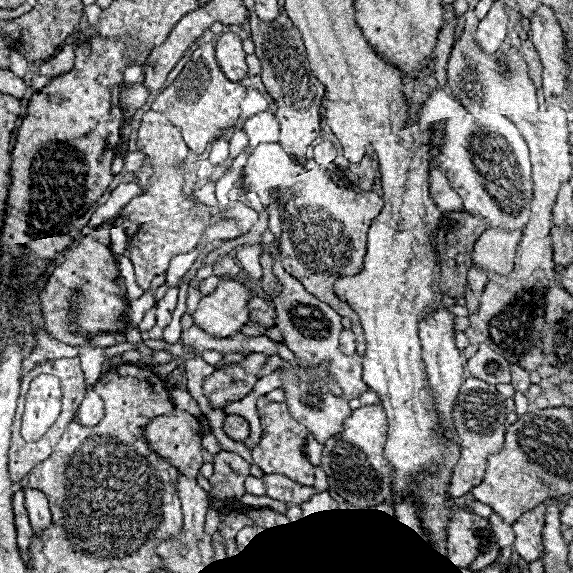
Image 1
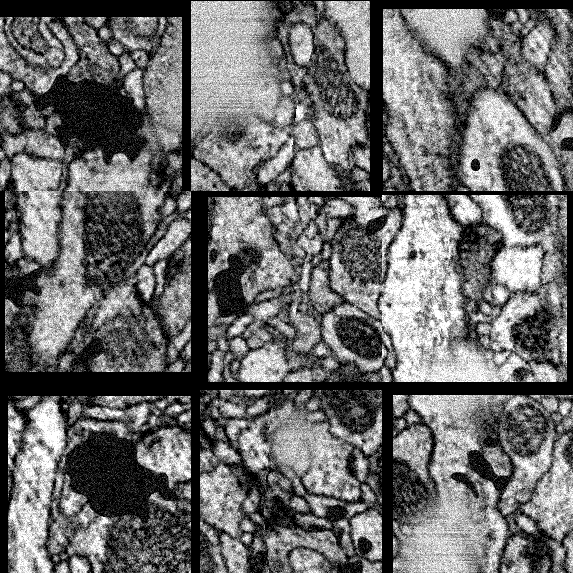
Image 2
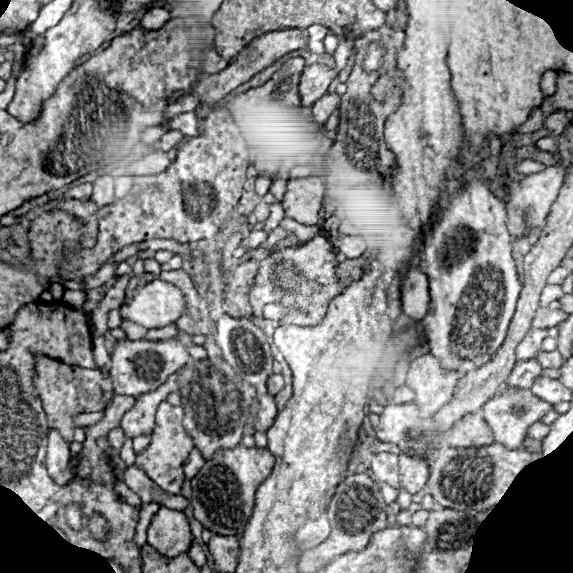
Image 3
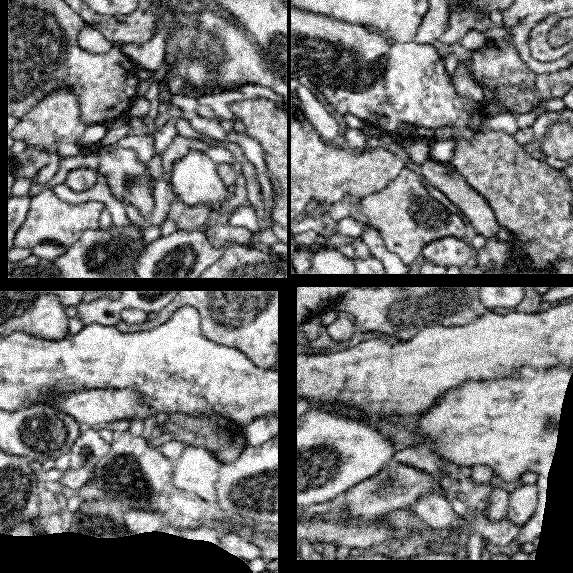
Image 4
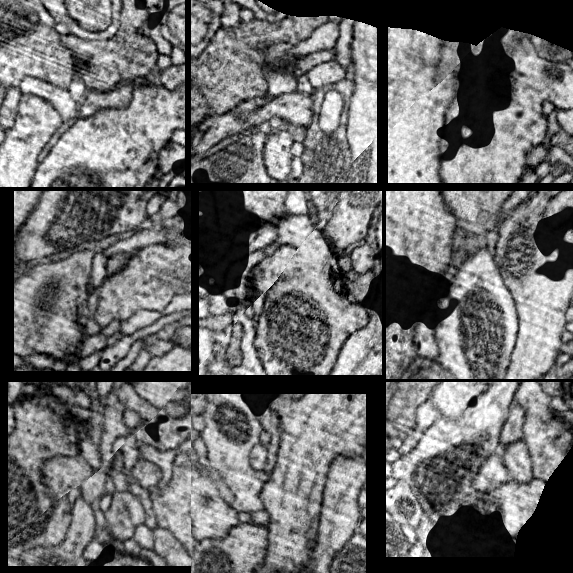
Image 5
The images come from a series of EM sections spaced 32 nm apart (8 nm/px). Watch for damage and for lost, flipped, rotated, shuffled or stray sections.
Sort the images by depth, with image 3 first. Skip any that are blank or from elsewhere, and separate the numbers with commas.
3, 2, 4, 1, 5

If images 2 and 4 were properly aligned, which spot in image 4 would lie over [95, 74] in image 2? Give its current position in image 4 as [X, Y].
[519, 88]

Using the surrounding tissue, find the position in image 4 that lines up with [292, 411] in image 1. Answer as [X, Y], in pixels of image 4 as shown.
[88, 235]

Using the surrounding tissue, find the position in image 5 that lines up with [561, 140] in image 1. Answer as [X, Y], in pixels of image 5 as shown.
[552, 333]

